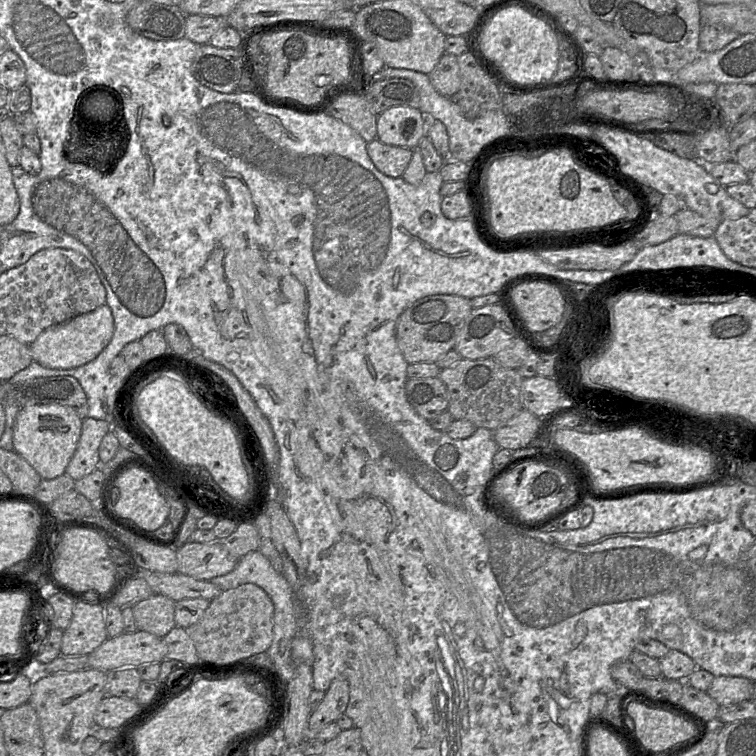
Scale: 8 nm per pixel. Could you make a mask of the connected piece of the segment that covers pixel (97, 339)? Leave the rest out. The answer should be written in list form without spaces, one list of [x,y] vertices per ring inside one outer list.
[[[105,303],[95,310],[77,315],[42,331],[29,345],[33,361],[47,368],[71,369],[95,359],[109,344],[114,333],[114,319],[110,307]]]

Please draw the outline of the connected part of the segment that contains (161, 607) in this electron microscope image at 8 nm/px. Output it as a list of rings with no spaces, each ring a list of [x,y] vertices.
[[[153,593],[132,607],[137,630],[164,637],[175,626],[175,601]]]

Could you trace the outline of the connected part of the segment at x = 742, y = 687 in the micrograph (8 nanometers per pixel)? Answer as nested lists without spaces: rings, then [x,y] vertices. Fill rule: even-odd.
[[[719,676],[712,681],[707,693],[720,705],[751,700],[754,683],[745,677]]]

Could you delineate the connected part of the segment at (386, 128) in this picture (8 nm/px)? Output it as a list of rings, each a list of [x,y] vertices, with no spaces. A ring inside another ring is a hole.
[[[394,106],[377,117],[377,140],[414,149],[426,135],[429,119],[419,109]]]

